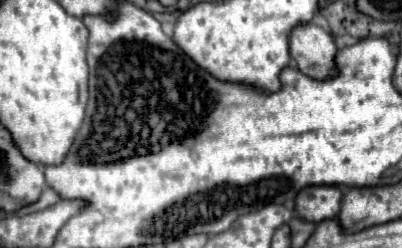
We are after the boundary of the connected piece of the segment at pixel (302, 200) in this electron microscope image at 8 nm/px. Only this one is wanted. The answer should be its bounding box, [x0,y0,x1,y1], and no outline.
[296,186,342,224]

